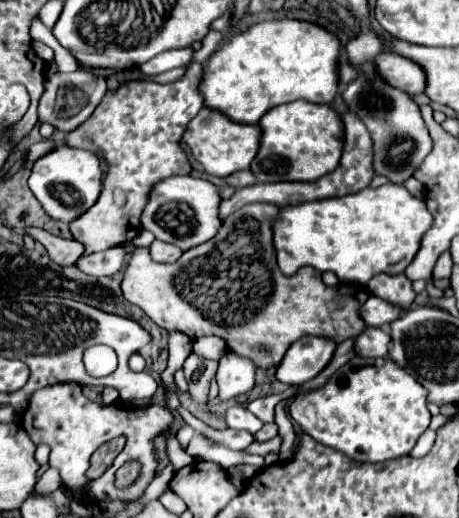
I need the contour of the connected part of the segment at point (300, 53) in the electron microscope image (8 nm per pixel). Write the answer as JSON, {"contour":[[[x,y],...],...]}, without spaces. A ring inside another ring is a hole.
{"contour":[[[272,20],[250,26],[226,42],[208,58],[208,64],[200,78],[200,94],[204,106],[218,110],[238,124],[258,124],[258,120],[274,106],[294,100],[306,100],[314,104],[330,104],[338,92],[336,86],[336,60],[340,60],[340,42],[328,30],[300,20]]]}

